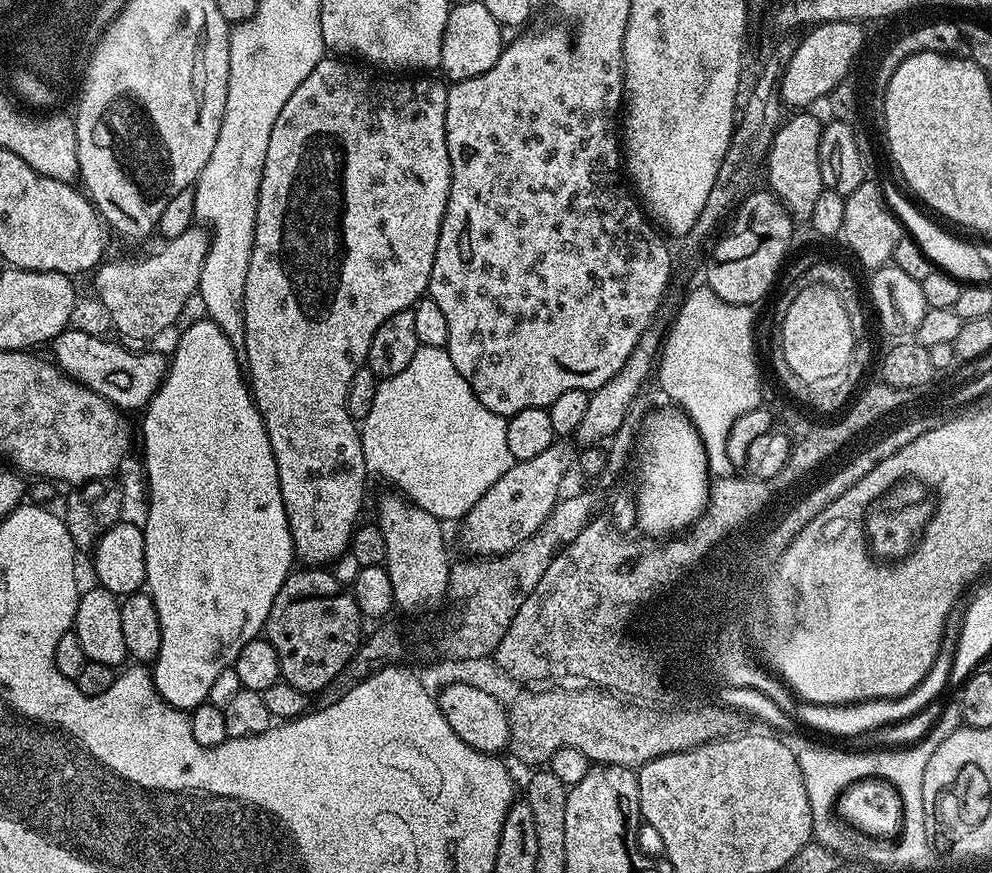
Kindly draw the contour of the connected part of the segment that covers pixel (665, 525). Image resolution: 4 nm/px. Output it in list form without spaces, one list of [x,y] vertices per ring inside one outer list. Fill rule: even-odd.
[[[667,407],[649,411],[638,437],[640,485],[634,491],[636,523],[641,533],[653,538],[681,533],[699,519],[708,504],[710,473],[706,450],[688,415],[679,407]]]

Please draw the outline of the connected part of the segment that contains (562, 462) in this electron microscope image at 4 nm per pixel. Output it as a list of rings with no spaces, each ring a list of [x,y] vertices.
[[[557,439],[555,444],[542,450],[538,458],[515,461],[506,474],[502,474],[502,478],[498,478],[498,482],[474,502],[459,525],[460,540],[468,554],[476,558],[504,555],[539,530],[550,510],[554,510],[557,500],[561,499],[564,475],[572,466],[574,468],[574,454],[572,458],[572,448],[568,443],[567,439]]]

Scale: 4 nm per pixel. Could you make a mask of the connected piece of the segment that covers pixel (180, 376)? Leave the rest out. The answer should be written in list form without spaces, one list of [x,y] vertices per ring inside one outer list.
[[[207,318],[196,320],[180,336],[176,344],[176,353],[170,356],[168,371],[160,388],[150,398],[148,407],[143,409],[144,416],[144,472],[148,475],[148,513],[142,519],[144,545],[146,546],[146,591],[158,610],[158,622],[162,626],[162,646],[158,650],[150,675],[156,693],[171,708],[191,710],[205,703],[212,687],[220,680],[224,671],[235,665],[238,654],[246,642],[257,639],[264,632],[264,623],[268,621],[270,606],[278,598],[278,590],[286,582],[289,572],[294,568],[294,549],[290,522],[286,518],[286,506],[282,502],[282,486],[278,482],[278,462],[274,462],[274,450],[270,446],[268,431],[262,414],[252,399],[251,387],[246,383],[246,372],[242,367],[238,350],[226,338],[226,334],[215,322]]]

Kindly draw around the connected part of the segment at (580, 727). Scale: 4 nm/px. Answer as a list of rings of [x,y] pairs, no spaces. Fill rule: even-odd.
[[[593,692],[579,695],[526,695],[523,699],[512,700],[508,708],[510,738],[507,751],[512,752],[513,758],[524,764],[544,766],[554,754],[554,750],[573,748],[582,750],[582,754],[586,754],[589,761],[638,770],[646,762],[670,752],[685,752],[712,740],[728,740],[731,736],[745,735],[744,723],[744,713],[733,708],[723,708],[719,702],[696,702],[696,712],[648,712],[648,708],[620,708],[616,700],[595,697]]]

